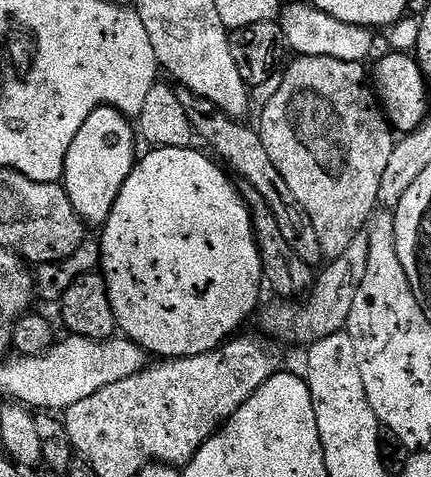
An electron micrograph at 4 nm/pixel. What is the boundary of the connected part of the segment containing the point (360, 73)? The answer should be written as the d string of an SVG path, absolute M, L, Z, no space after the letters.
M298 56L294 60L281 73L276 96L261 107L262 123L257 123L256 129L264 140L264 148L268 148L268 156L272 156L272 164L276 164L289 190L300 200L300 208L308 212L308 220L312 220L312 228L316 228L320 240L323 259L333 260L348 252L348 244L352 244L375 217L379 209L380 180L392 156L396 134L382 113L363 63L328 56Z

